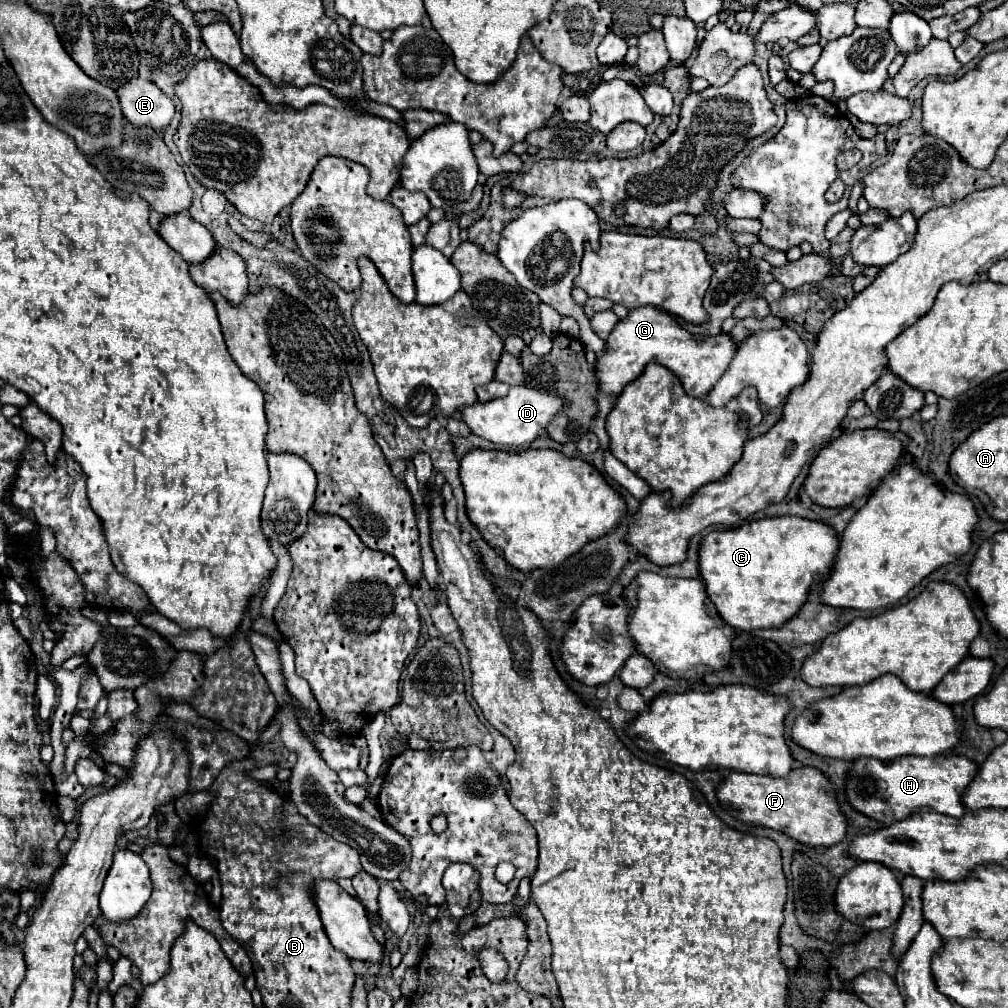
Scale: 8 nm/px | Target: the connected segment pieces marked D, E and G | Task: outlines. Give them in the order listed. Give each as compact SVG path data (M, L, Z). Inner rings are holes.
M520 385L520 387L510 387L506 397L464 407L462 419L470 427L470 431L474 431L482 439L488 439L500 445L522 447L536 441L538 435L548 427L548 423L552 423L552 419L560 415L560 411L564 411L564 407L568 407L568 403L562 395L542 393L532 387Z
M132 79L118 89L118 97L124 117L134 127L152 127L162 135L174 117L174 101L148 79Z
M640 307L630 311L626 319L618 321L606 341L606 351L598 355L598 387L608 395L620 395L628 383L642 375L648 363L660 363L682 381L688 395L704 399L708 391L712 391L714 383L720 381L720 375L728 369L736 347L738 343L730 333L720 333L716 337L694 337L678 323L674 315L668 315L658 307Z

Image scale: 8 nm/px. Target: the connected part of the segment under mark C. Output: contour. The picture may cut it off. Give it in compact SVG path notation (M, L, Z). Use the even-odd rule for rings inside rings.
M794 515L768 517L752 523L744 523L736 529L728 531L712 531L700 545L700 575L706 583L708 597L718 607L720 617L740 629L770 629L780 627L788 615L796 615L800 611L800 603L808 599L808 591L812 585L826 581L834 571L836 563L836 547L840 547L838 533L834 527L822 521L810 521Z

